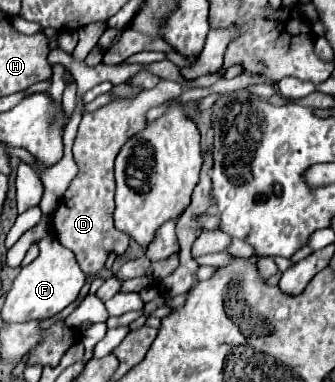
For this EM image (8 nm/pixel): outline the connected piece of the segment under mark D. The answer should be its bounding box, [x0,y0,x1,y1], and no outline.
[50,79,182,274]

